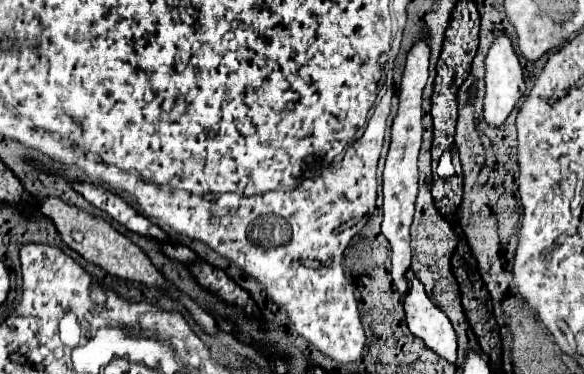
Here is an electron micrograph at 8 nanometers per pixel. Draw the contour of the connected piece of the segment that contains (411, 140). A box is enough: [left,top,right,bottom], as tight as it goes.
[383,34,429,296]

